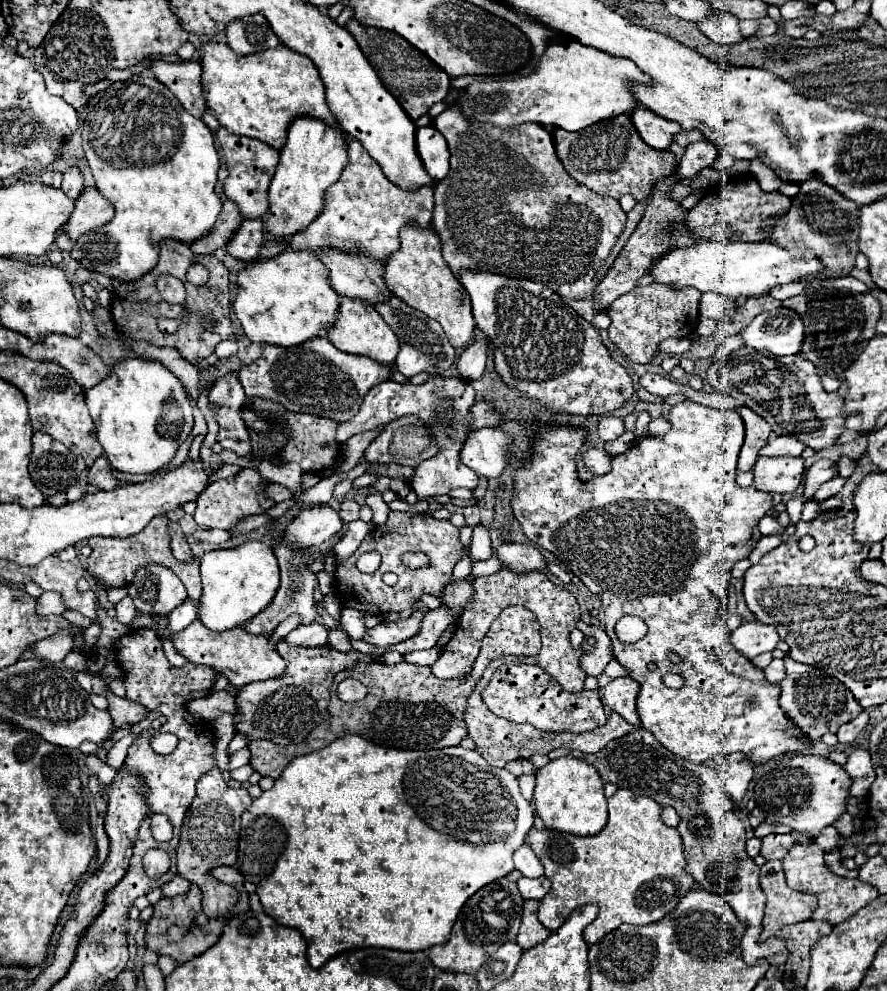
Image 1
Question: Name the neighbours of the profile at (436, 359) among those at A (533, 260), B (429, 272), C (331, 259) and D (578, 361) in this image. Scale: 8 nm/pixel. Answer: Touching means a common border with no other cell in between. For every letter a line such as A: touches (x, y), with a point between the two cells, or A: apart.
A: apart
B: touches (425, 316)
C: touches (383, 302)
D: apart

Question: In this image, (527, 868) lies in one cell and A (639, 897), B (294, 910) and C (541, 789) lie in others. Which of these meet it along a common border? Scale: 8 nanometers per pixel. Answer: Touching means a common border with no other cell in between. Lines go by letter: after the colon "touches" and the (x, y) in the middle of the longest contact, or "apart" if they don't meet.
A: touches (536, 856)
B: touches (513, 855)
C: apart

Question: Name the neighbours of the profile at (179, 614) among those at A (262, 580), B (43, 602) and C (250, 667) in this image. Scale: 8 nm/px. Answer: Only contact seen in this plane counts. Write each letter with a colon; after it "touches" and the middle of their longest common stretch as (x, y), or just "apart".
A: touches (197, 609)
B: apart
C: touches (177, 631)

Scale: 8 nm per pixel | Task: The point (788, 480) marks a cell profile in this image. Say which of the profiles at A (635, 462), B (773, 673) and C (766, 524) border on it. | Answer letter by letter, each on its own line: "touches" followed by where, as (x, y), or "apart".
A: touches (761, 490)
B: apart
C: apart

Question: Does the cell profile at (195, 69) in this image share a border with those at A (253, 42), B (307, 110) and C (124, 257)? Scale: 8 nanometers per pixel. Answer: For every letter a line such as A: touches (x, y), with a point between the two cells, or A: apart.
A: apart
B: touches (201, 85)
C: touches (177, 99)

